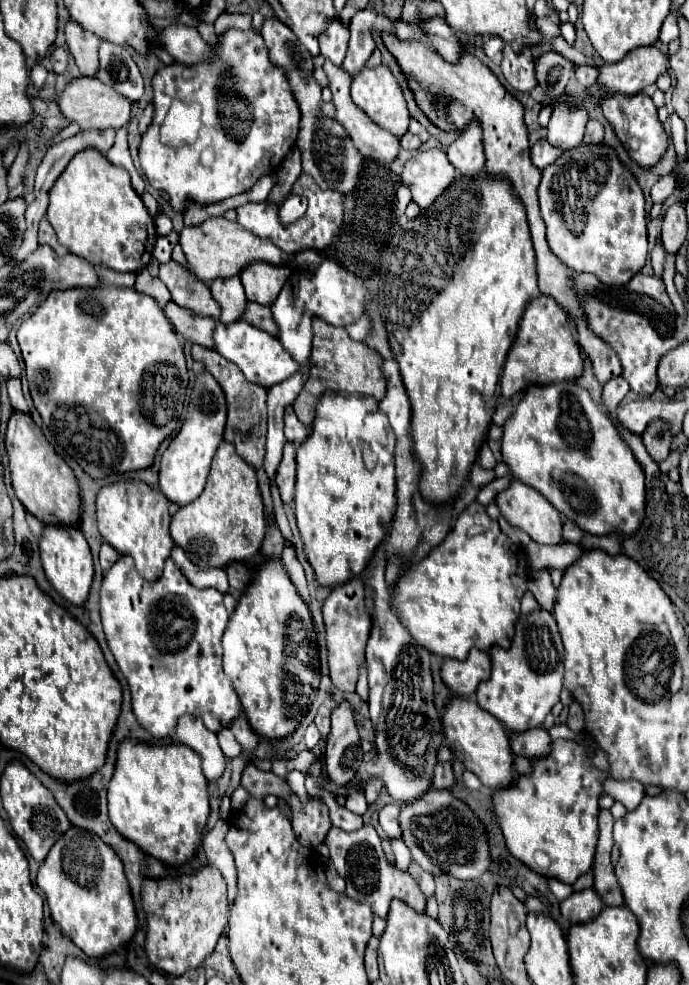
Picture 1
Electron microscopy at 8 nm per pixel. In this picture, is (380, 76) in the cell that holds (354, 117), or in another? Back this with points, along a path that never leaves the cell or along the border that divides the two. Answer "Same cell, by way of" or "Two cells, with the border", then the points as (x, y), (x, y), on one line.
Two cells, with the border (352, 78), (350, 96), (353, 103), (361, 111), (364, 111), (375, 125), (379, 125), (381, 129), (400, 138)

